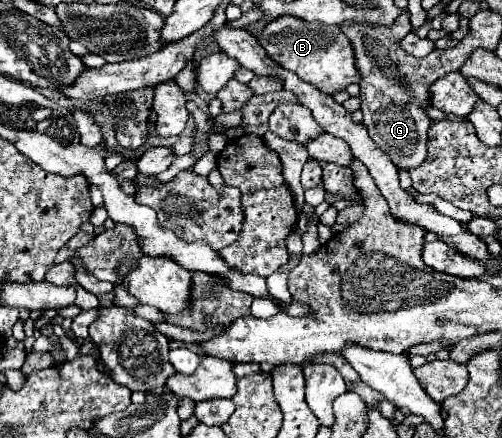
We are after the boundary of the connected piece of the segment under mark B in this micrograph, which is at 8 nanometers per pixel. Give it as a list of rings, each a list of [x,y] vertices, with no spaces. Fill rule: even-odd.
[[[282,16],[272,20],[262,34],[258,34],[258,42],[276,64],[294,72],[300,80],[316,86],[324,94],[332,96],[346,90],[348,84],[360,82],[354,48],[338,26],[318,26],[318,22],[302,22],[302,18]]]

